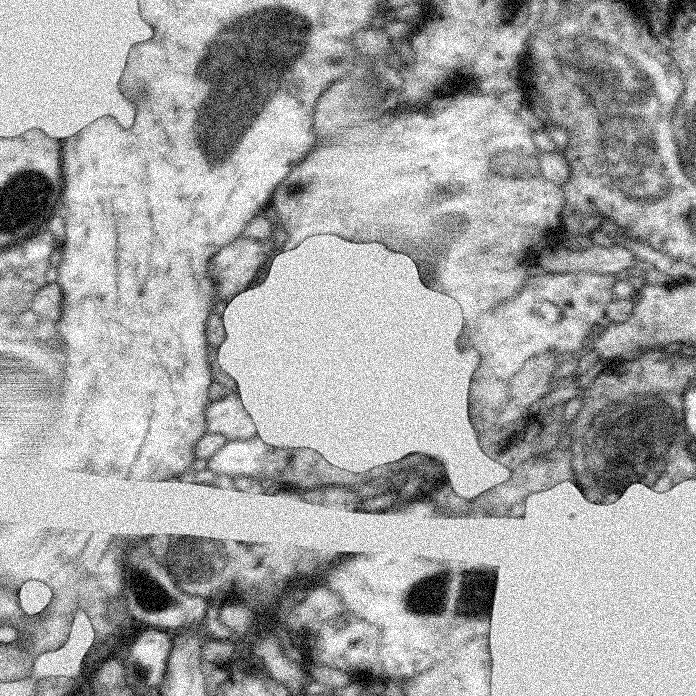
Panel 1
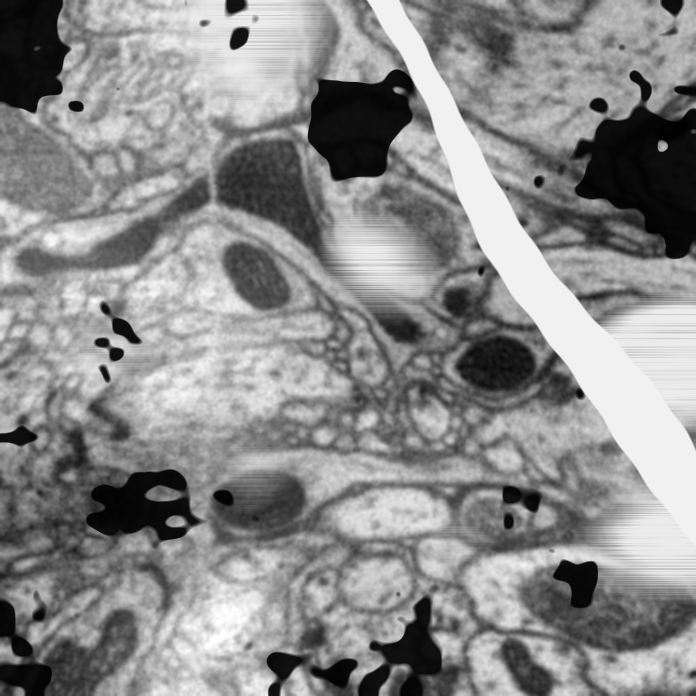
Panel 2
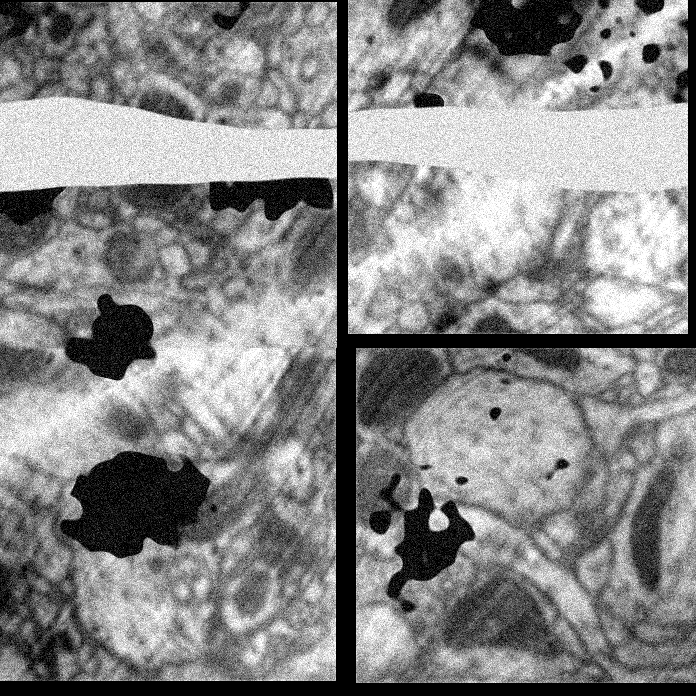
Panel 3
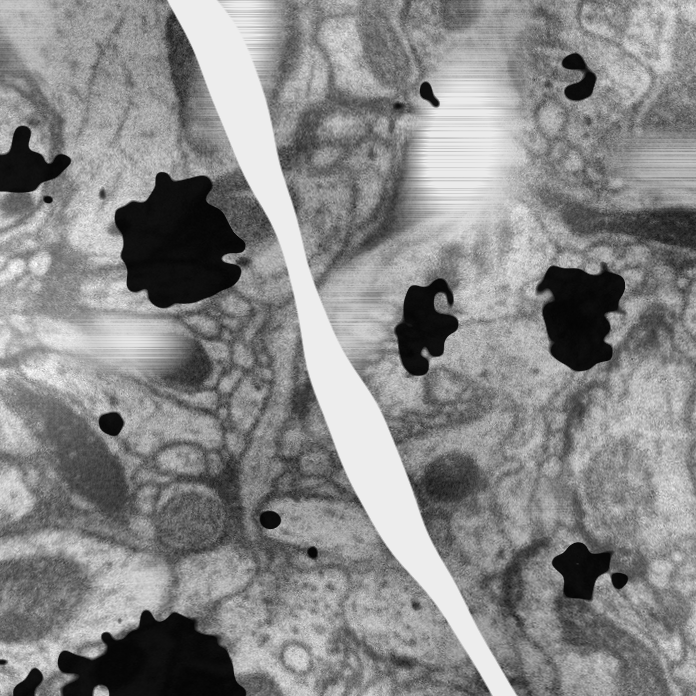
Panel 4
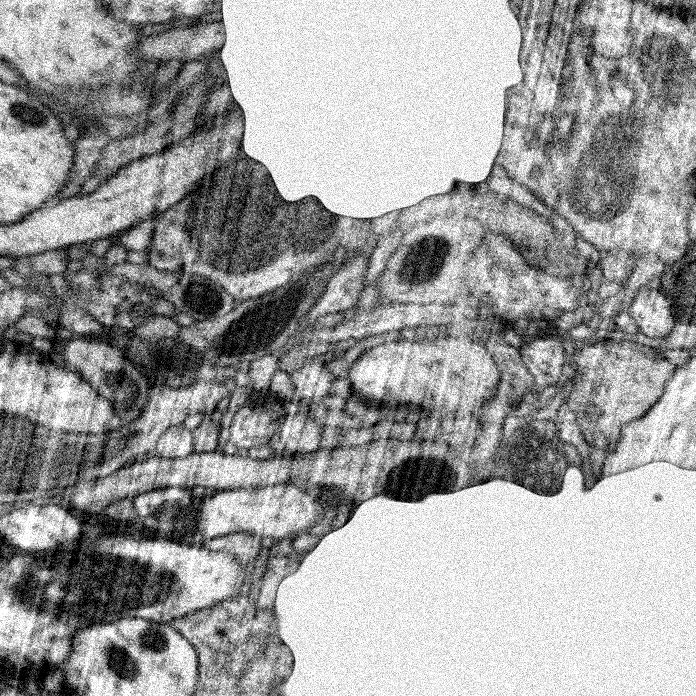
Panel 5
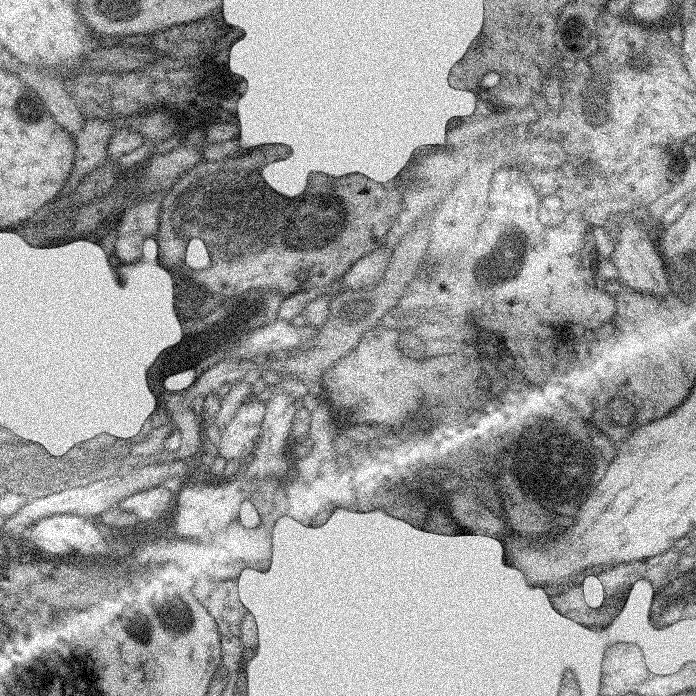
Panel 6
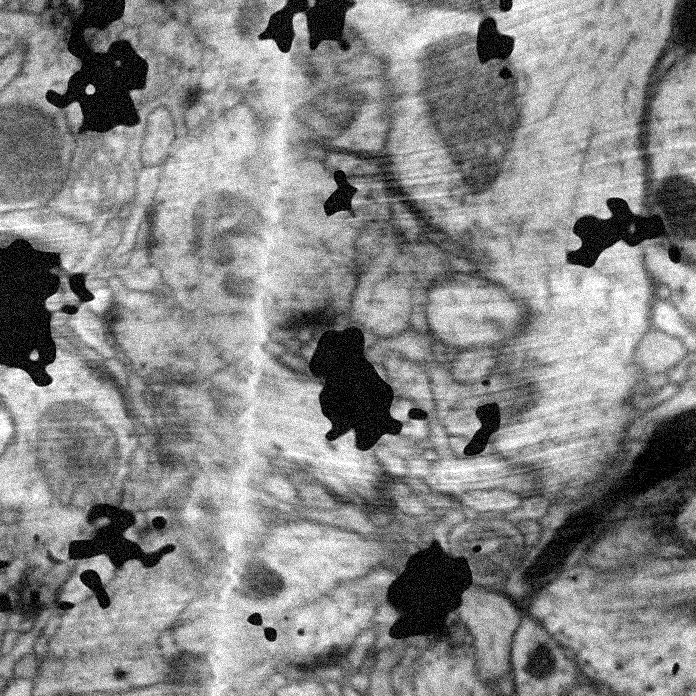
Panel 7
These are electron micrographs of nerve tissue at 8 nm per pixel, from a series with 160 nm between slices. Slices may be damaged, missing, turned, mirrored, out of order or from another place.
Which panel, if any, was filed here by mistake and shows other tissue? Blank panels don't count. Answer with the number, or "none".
3

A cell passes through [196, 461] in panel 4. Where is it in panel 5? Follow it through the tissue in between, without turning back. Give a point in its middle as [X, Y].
[175, 443]

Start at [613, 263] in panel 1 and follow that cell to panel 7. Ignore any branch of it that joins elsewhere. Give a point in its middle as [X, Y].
[147, 279]

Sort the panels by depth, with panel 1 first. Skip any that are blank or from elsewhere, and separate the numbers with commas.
1, 7, 4, 2, 5, 6

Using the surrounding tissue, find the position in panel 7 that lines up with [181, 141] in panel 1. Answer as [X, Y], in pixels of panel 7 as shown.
[525, 155]

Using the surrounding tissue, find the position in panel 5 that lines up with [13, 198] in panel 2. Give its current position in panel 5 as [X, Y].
[656, 217]

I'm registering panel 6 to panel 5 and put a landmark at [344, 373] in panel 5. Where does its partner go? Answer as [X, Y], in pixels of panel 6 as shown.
[322, 379]

